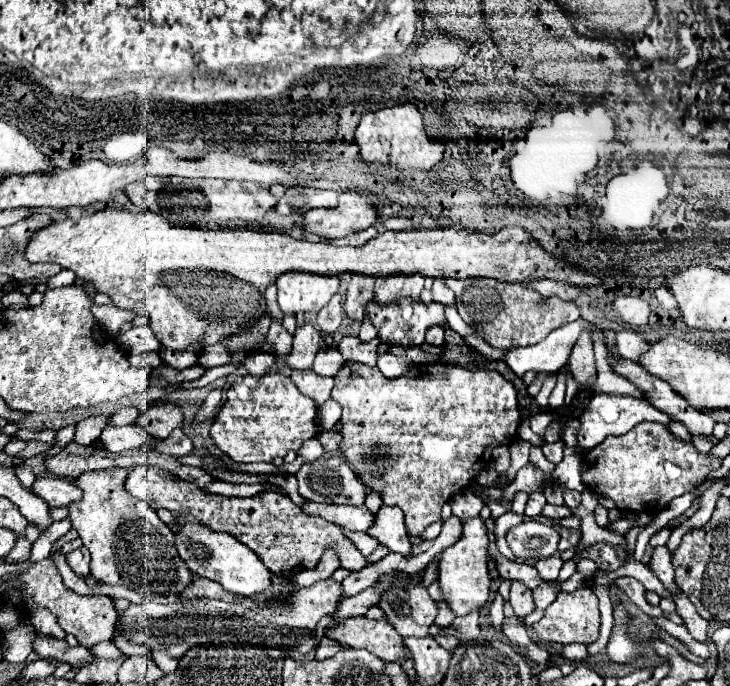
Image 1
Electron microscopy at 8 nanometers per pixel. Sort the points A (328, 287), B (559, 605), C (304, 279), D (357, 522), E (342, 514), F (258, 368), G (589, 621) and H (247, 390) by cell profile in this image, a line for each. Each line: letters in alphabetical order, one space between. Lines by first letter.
A C
B G
D E
F
H

